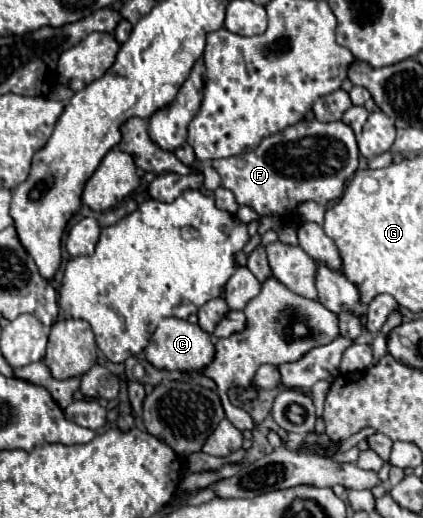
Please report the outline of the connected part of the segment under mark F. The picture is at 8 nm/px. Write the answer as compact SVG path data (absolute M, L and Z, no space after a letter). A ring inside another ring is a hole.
M303 119L267 139L249 153L215 159L213 169L219 173L223 187L233 191L239 205L251 207L257 215L277 215L287 219L299 203L315 201L325 205L343 195L345 181L359 167L359 149L355 135L343 121L321 123Z

